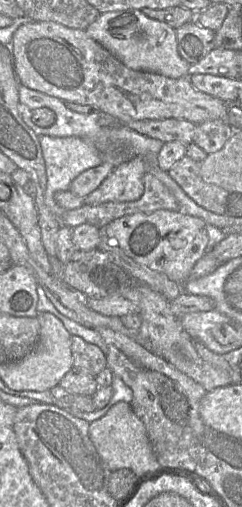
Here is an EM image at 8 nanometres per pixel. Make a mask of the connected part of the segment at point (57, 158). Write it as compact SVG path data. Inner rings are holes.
M42 135L39 143L45 163L47 176L46 188L44 190L44 201L50 211L61 221L61 216L65 212L55 201L54 195L58 191L69 189L71 182L82 172L100 165L103 161L97 150L87 142L78 137L51 137Z

